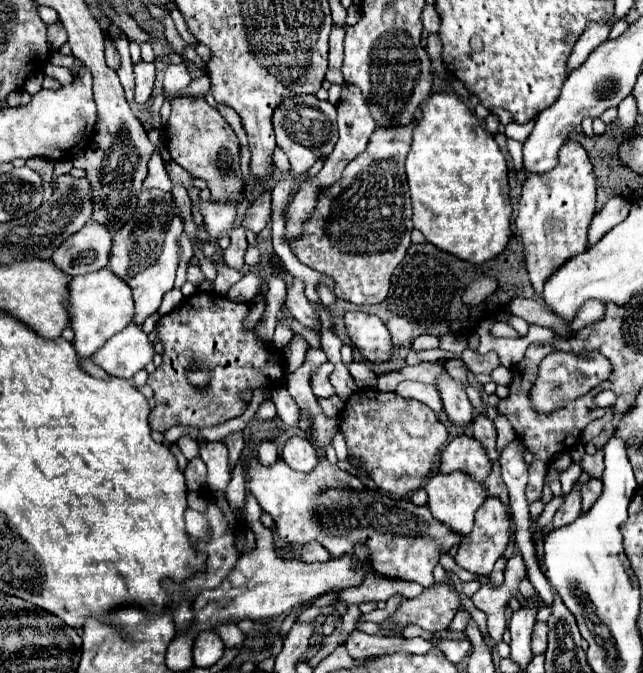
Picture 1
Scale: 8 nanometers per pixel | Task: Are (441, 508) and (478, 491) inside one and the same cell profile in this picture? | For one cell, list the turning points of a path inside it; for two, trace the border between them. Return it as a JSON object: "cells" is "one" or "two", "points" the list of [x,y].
{"cells":"one","points":[[448,509]]}

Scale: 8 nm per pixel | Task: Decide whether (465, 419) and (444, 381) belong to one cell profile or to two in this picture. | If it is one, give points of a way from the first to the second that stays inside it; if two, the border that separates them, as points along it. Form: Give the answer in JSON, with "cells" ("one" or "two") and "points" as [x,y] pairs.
{"cells":"one","points":[[456,415]]}

